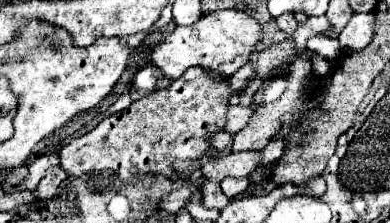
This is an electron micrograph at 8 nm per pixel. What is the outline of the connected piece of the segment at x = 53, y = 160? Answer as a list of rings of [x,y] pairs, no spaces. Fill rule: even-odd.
[[[49,152],[49,154],[43,154],[39,156],[31,166],[29,166],[29,178],[23,180],[19,186],[23,190],[35,190],[39,180],[45,176],[45,172],[51,168],[51,166],[57,166],[59,164],[59,152]]]

